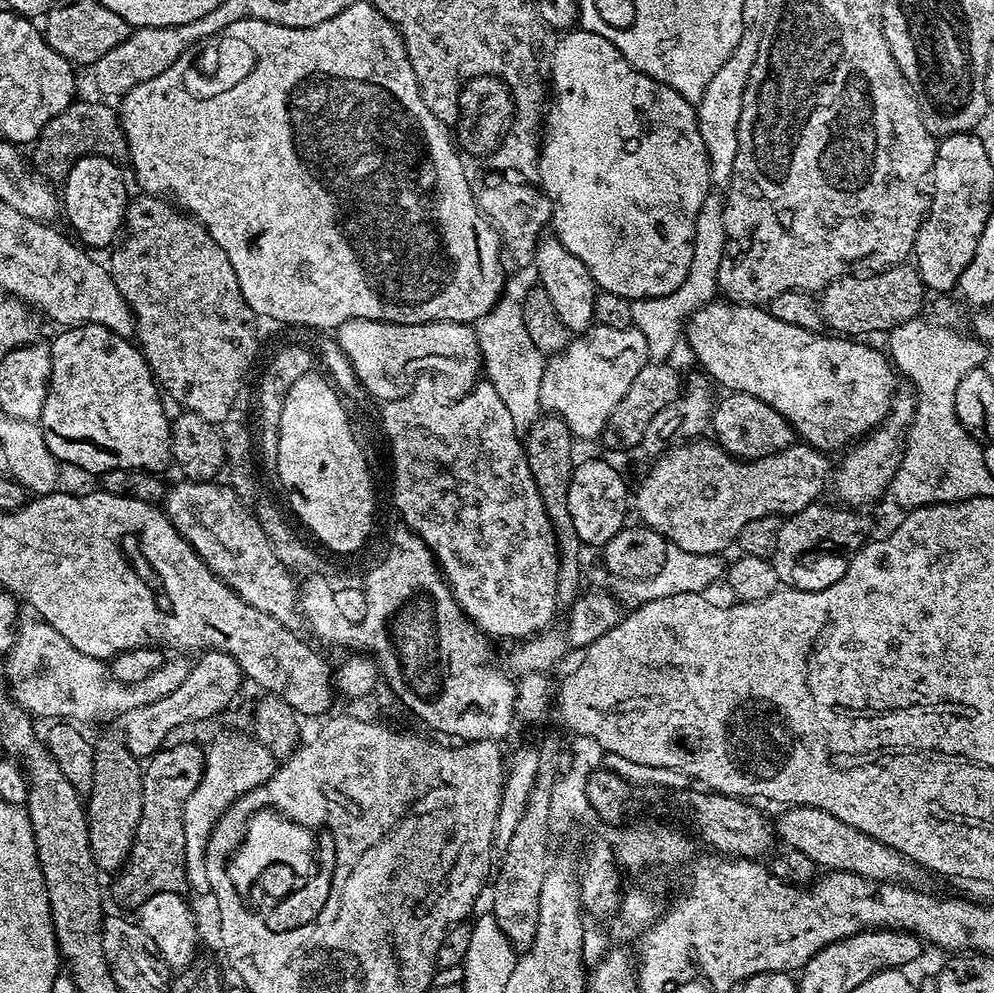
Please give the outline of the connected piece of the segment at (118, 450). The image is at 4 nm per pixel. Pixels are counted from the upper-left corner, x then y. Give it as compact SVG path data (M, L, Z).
M101 324L65 327L50 340L50 347L52 369L38 421L50 454L54 454L61 465L73 464L84 472L95 474L115 468L139 468L142 472L163 473L163 468L169 467L172 458L172 425L169 413L164 413L165 401L139 347Z

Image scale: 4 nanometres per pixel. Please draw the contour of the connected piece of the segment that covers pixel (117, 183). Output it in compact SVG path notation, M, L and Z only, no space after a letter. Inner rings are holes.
M83 156L62 181L63 215L64 212L68 215L68 220L76 231L75 239L89 249L104 247L107 249L121 235L130 191L128 192L127 186L124 185L120 167L121 165L115 160L107 160L101 156Z

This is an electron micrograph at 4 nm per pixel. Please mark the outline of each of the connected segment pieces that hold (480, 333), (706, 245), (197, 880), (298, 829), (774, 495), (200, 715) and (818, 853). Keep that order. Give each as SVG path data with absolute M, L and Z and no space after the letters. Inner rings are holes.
M501 298L497 300L496 305L475 325L475 330L476 340L480 344L481 357L486 361L487 383L492 384L498 398L502 398L510 418L514 418L514 426L517 430L527 430L542 412L540 390L546 357L544 353L538 350L538 346L534 346L530 333L526 331L526 322L520 319L520 306L521 301L519 299L507 300L507 298Z
M710 194L702 202L702 210L698 210L696 233L694 234L694 254L690 262L690 270L686 274L682 286L678 286L676 292L671 292L665 296L632 301L632 323L638 330L642 330L642 338L646 338L649 361L667 361L668 355L672 352L672 347L679 340L681 343L688 317L702 305L713 303L718 292L716 286L718 266L726 263L726 245L728 243L728 235L724 232L723 199L719 195Z
M224 734L214 744L207 747L203 776L198 786L186 800L183 808L183 834L186 839L186 870L189 887L205 891L208 888L205 870L205 848L207 840L222 815L222 808L234 798L234 794L246 788L249 783L258 783L264 779L266 762L271 763L271 752L256 738Z
M267 808L252 814L227 866L234 886L241 893L247 893L252 883L255 880L257 883L261 879L268 864L287 864L299 876L311 873L308 871L312 868L312 854L314 852L312 832L309 827L291 821L273 809Z
M710 438L710 470L670 470L670 486L642 486L642 490L634 490L634 504L640 507L639 519L648 527L658 530L658 534L662 534L664 539L669 544L678 546L682 550L686 550L692 554L720 554L728 548L737 543L742 526L746 526L746 522L754 522L754 518L762 518L763 516L774 516L777 514L791 514L802 510L808 504L817 503L821 499L820 496L824 492L824 487L828 488L830 484L830 468L828 472L828 460L829 457L825 453L821 452L819 448L813 448L811 444L807 442L793 443L791 448L784 448L781 452L775 452L769 456L763 456L757 460L751 462L745 462L737 457L729 456L728 451L719 444L715 439Z
M209 649L201 653L198 659L200 660L196 664L194 662L189 667L186 678L173 694L115 717L114 724L119 731L117 733L136 759L146 760L154 756L174 730L220 713L239 692L242 682L244 683L244 675L232 655Z
M788 806L780 817L774 820L774 832L784 839L783 843L794 850L802 850L809 858L814 858L817 869L829 872L849 872L858 874L867 880L879 880L893 884L909 886L923 885L925 869L908 859L898 850L878 842L870 834L842 822L842 818L834 818L826 810L817 808L801 808Z

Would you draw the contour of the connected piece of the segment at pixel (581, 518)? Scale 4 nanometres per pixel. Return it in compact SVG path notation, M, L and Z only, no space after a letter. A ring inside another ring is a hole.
M584 460L572 469L570 494L570 518L574 518L574 530L578 530L581 545L596 544L602 546L626 527L630 508L630 488L624 485L620 472L604 460ZM625 519L625 520L624 520Z

